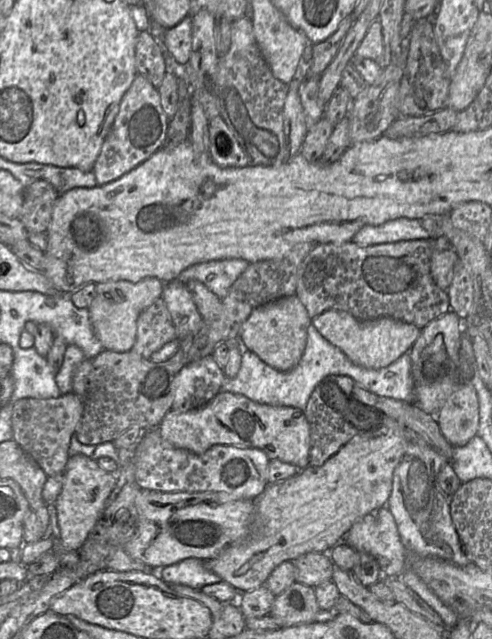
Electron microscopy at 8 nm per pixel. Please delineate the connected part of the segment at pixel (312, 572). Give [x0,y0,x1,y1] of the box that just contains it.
[292,553,334,586]

